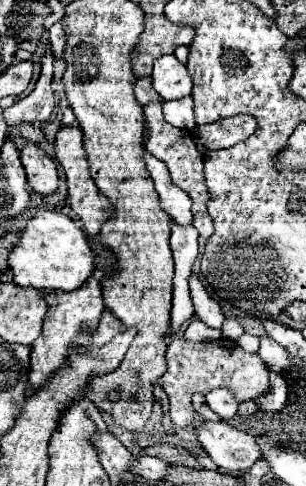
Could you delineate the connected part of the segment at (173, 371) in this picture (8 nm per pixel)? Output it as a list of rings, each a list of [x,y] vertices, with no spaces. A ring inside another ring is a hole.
[[[172,337],[166,351],[166,371],[160,385],[170,401],[170,419],[180,427],[194,425],[194,409],[190,397],[194,393],[208,393],[216,387],[228,387],[240,401],[248,401],[268,391],[268,367],[258,353],[246,353],[230,339],[216,339],[208,343],[190,343],[184,337]]]

